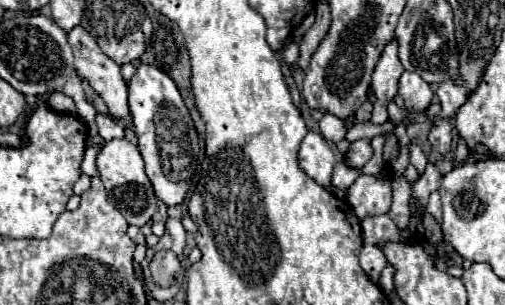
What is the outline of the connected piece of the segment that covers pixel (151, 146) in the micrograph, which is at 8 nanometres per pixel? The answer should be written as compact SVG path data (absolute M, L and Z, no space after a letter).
M139 64L135 76L129 80L129 110L131 110L135 134L139 138L139 150L141 150L141 156L145 160L145 172L153 184L155 196L161 202L165 202L167 206L183 204L183 200L191 188L189 180L197 168L195 156L199 154L199 140L197 140L197 130L193 126L189 110L187 110L179 90L177 90L175 82L165 72L161 72L159 68L149 66L149 64Z

